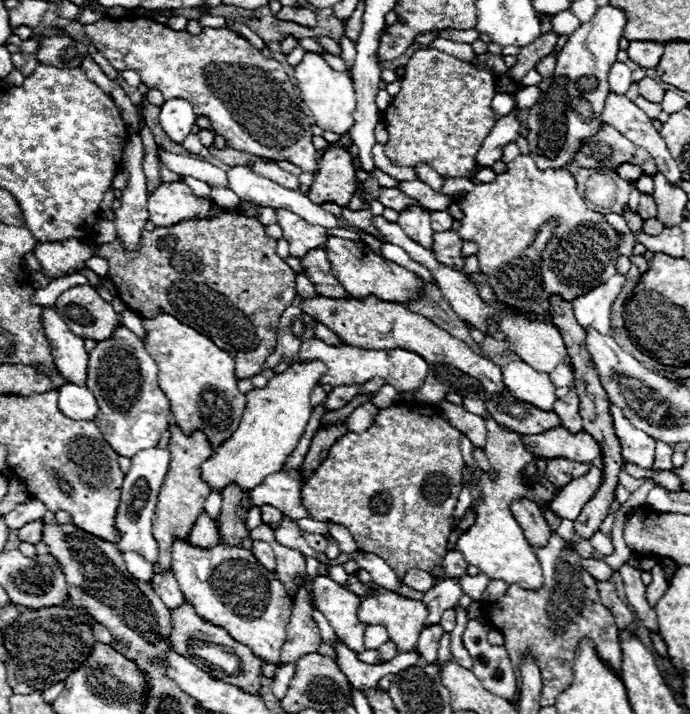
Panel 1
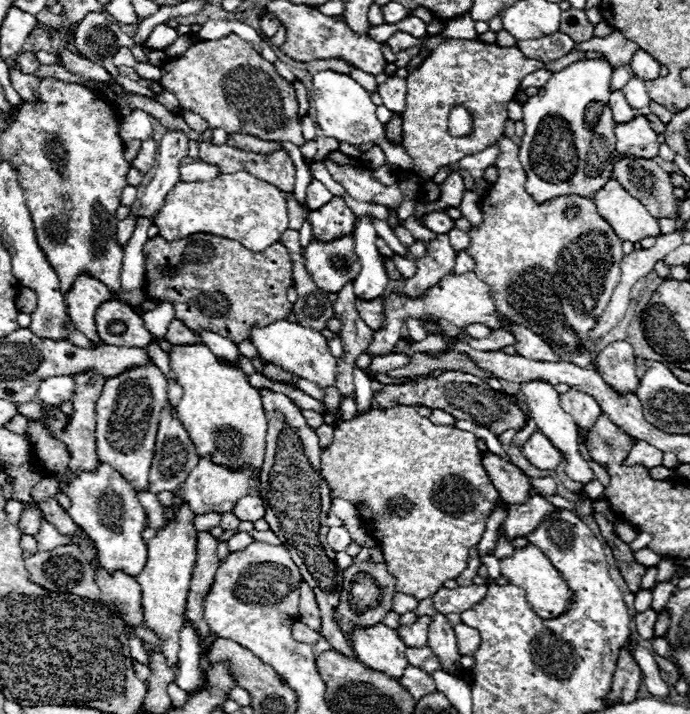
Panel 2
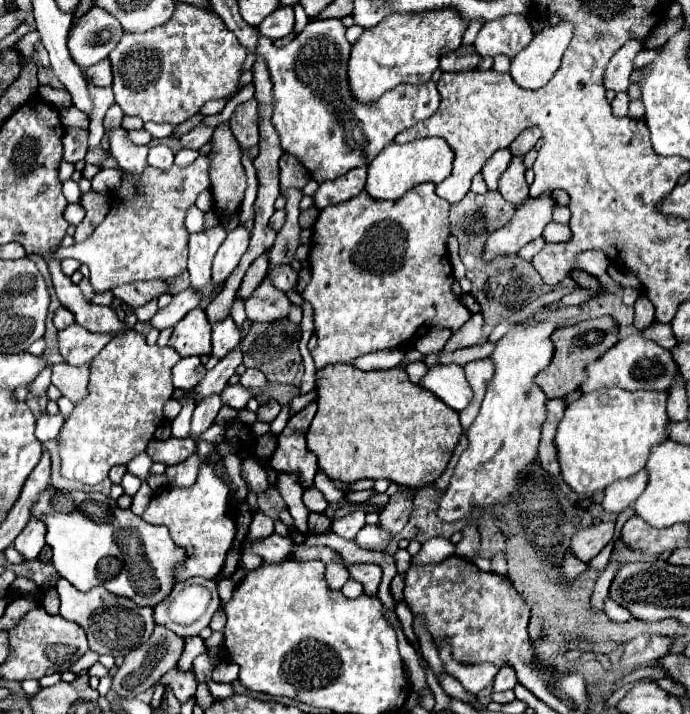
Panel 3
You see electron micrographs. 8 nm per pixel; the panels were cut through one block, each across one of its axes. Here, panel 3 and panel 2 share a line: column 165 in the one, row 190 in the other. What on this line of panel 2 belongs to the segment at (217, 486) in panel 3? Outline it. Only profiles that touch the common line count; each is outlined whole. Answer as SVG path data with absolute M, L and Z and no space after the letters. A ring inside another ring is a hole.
M500 138L500 156L496 158L498 180L482 196L484 222L478 230L470 228L472 246L466 250L476 262L474 274L492 286L498 308L516 324L540 334L562 360L572 360L580 368L596 368L598 346L588 340L604 308L608 306L614 288L620 282L620 260L624 258L622 240L610 224L598 214L596 204L582 196L560 196L544 204L536 204L524 190L526 174L518 160L518 146L508 138Z

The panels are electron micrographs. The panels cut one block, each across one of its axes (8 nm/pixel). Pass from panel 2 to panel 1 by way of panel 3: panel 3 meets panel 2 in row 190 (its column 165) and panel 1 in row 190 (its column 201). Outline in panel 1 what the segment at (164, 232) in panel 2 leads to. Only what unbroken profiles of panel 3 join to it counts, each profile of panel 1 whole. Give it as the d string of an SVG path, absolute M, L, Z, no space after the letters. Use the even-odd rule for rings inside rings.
M166 182L150 194L148 212L156 226L174 226L192 218L212 218L214 204L210 198L196 196L182 182Z

